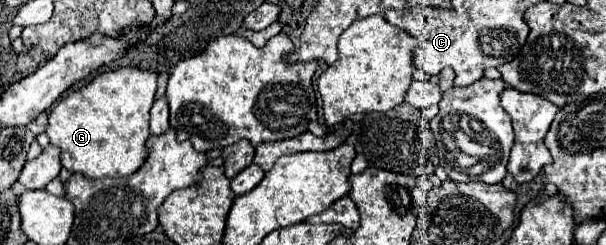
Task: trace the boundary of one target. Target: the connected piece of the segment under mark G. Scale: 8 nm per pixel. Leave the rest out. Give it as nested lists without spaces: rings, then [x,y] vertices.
[[[119,68],[113,72],[103,72],[95,76],[89,84],[71,92],[67,98],[57,102],[49,112],[45,134],[51,140],[51,146],[61,150],[61,164],[71,174],[83,174],[87,178],[105,178],[105,176],[129,176],[133,174],[147,158],[145,140],[149,138],[149,110],[157,90],[157,74],[139,68]]]

